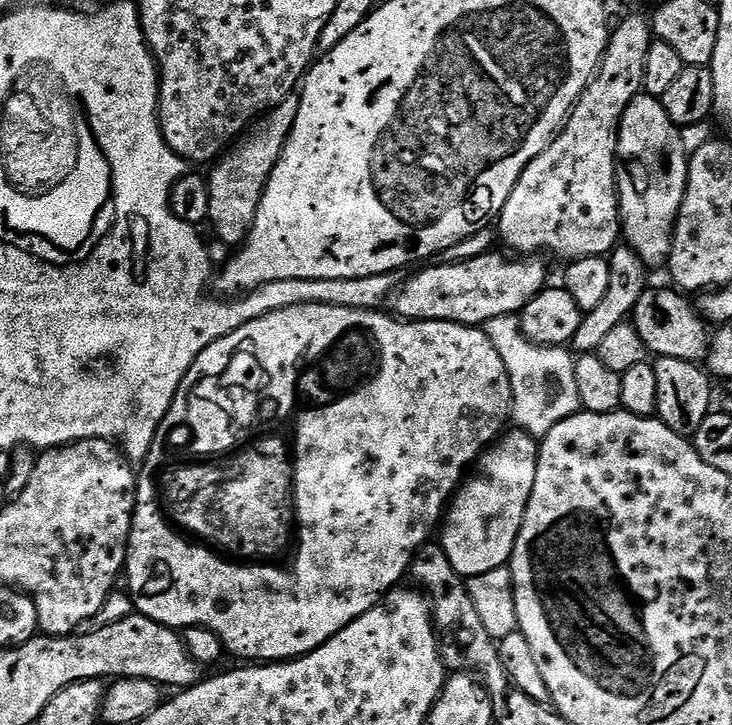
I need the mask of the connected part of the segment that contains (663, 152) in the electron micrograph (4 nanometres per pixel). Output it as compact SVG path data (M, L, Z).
M647 94L637 96L629 106L624 120L620 123L618 145L618 195L620 197L620 222L622 236L627 247L635 250L642 262L652 270L663 265L672 252L672 234L676 231L676 219L688 185L689 153L684 153L680 141L681 129L670 122L663 103L657 97Z

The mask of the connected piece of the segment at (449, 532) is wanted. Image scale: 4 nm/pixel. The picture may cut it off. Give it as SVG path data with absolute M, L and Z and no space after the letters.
M523 430L505 431L482 453L470 475L453 495L442 517L438 543L446 558L450 558L450 566L454 566L460 576L469 578L486 574L505 567L511 561L526 506L534 490L539 453L537 437Z

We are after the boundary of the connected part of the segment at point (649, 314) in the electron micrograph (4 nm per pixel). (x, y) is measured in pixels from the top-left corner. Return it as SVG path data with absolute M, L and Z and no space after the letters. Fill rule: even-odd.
M649 287L642 294L634 313L634 323L638 334L642 334L642 342L648 347L653 357L682 358L700 362L708 355L710 347L710 328L697 305L692 304L685 293L675 287Z

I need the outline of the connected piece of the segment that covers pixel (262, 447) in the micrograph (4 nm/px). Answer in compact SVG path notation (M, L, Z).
M268 436L265 440L250 445L245 452L239 452L232 454L237 456L229 455L224 458L229 460L212 464L209 468L204 465L207 463L192 462L189 463L192 464L189 468L174 469L164 481L159 481L159 499L177 529L200 542L213 540L208 542L215 545L221 553L236 558L276 556L287 546L288 539L291 536L293 539L294 536L294 460L289 445L287 448L278 437Z

